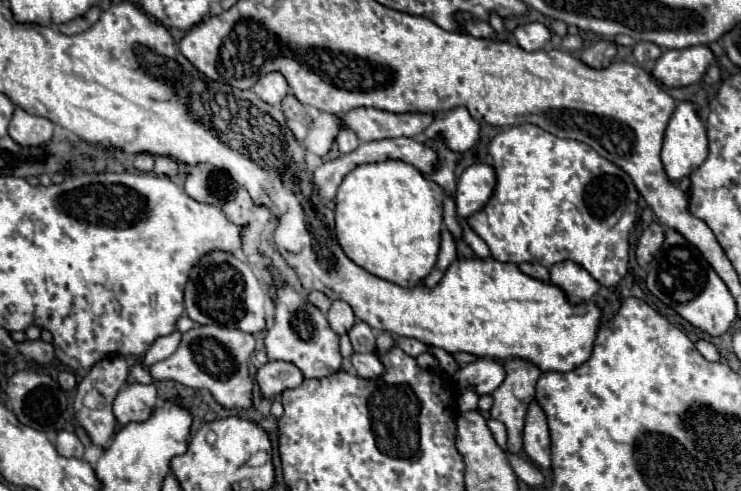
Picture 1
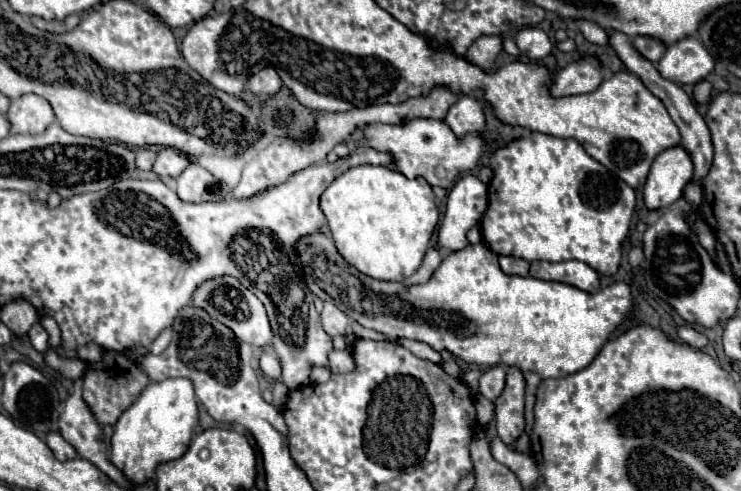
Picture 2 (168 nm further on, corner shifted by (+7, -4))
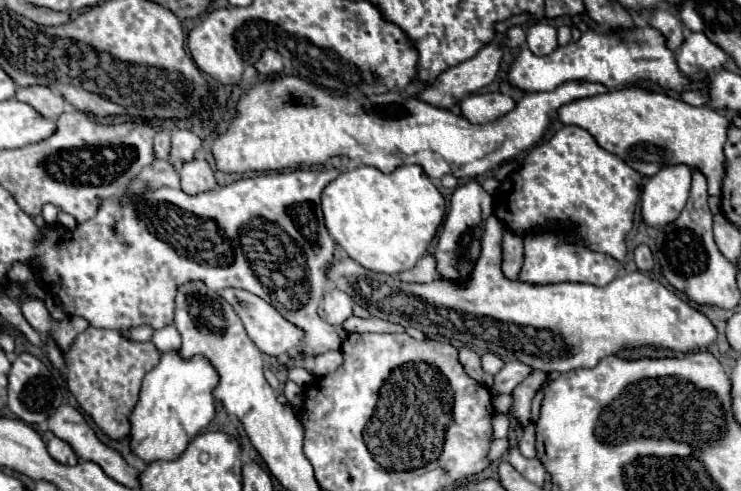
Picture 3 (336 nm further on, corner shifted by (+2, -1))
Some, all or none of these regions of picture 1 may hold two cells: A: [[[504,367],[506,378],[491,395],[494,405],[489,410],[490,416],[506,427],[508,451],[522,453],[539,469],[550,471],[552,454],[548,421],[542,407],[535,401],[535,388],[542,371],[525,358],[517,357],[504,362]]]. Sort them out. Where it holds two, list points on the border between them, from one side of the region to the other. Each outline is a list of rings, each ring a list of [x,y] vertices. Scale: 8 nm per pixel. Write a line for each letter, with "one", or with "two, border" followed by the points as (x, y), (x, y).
A: two, border (534, 401), (529, 404), (524, 416), (522, 452)

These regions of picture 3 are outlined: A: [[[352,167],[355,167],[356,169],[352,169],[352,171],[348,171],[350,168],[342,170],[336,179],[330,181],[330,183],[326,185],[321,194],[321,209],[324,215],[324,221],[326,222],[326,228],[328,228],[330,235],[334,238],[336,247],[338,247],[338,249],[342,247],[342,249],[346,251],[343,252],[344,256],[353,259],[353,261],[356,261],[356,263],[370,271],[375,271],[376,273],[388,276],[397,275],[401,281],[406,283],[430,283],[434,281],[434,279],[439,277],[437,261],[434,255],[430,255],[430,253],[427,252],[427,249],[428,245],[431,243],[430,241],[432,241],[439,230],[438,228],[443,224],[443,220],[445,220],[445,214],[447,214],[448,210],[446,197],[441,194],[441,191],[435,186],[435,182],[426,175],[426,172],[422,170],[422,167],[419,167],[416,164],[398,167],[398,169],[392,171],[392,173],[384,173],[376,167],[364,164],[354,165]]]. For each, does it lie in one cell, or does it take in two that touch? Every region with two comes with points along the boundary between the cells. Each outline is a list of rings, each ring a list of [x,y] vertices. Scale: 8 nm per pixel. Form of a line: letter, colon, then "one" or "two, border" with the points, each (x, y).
A: two, border (427, 252), (411, 268), (396, 274)

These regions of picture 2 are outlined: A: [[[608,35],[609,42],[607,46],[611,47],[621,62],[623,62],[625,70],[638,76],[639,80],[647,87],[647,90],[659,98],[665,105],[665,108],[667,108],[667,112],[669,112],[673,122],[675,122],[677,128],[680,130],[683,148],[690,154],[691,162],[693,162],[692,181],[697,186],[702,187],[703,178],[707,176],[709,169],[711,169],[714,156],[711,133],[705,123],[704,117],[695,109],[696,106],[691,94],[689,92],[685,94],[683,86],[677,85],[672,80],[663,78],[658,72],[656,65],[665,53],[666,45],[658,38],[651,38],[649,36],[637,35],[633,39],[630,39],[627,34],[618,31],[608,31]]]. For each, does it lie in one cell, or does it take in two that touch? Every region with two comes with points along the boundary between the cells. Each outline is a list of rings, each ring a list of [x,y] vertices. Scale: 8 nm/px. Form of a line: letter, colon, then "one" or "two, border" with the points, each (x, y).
A: two, border (632, 39), (631, 43), (633, 46), (655, 65)

